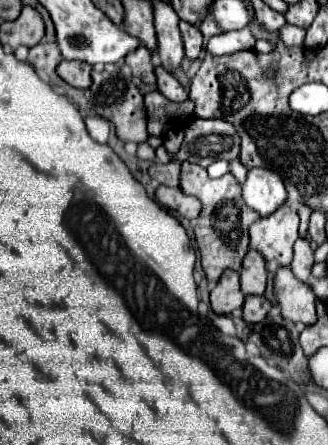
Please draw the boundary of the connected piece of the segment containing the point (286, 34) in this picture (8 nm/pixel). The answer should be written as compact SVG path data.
M288 23L280 29L281 39L287 47L303 47L305 35L305 29Z

